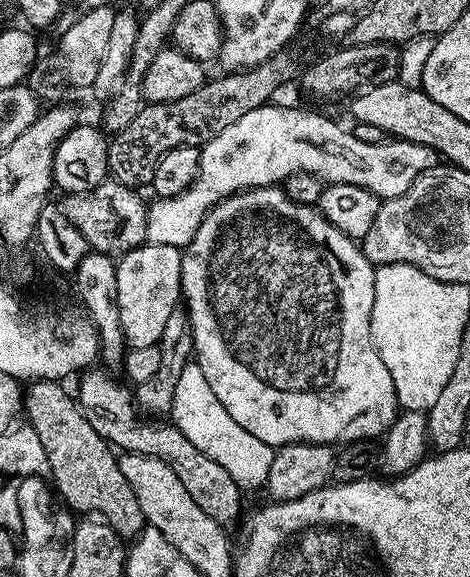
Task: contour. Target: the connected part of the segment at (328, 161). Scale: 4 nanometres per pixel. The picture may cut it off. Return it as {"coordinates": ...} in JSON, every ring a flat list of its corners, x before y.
{"coordinates":[[262,109,246,113,233,127,223,129,219,137,211,137,211,141,200,148,201,160,197,176,193,183,183,193,170,199,158,198,157,203,150,202,147,210,147,239,148,242,159,245,185,248,195,237,199,225,205,219,205,214,216,203,222,203,227,197,248,191,258,185,271,187,280,184,291,174,313,174,325,185,342,183,343,185,357,184,359,189,367,189,377,194,384,201,391,197,399,197,401,191,409,188,409,183,419,177,427,169,434,167,435,153,427,145,406,143,404,141,386,141,379,144,368,144,347,133,346,128,337,127,333,119,320,119,313,111,269,111]]}

